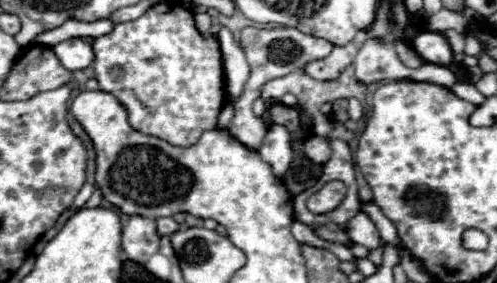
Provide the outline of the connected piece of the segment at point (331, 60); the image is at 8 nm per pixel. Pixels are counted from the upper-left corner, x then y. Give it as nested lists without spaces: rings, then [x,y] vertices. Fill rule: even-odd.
[[[361,30],[349,44],[345,46],[335,46],[333,52],[321,60],[313,60],[309,64],[305,64],[303,72],[315,80],[331,80],[337,78],[357,56],[361,44],[365,44],[367,40],[367,32]]]

